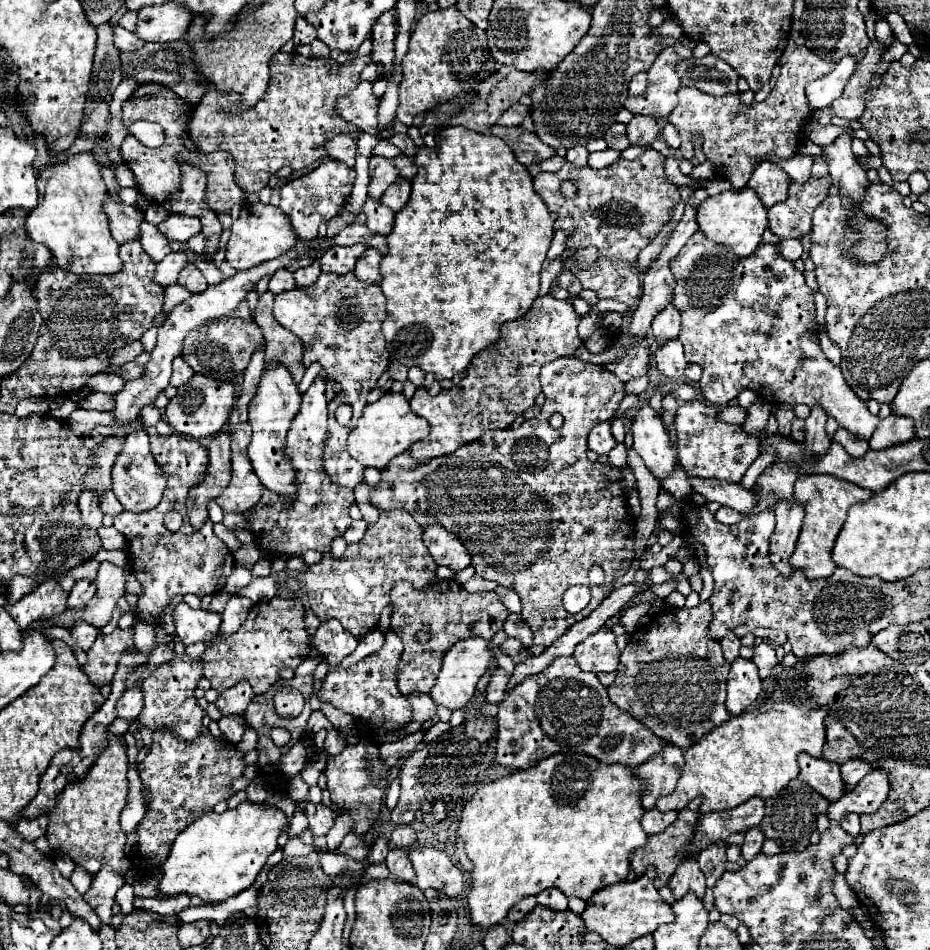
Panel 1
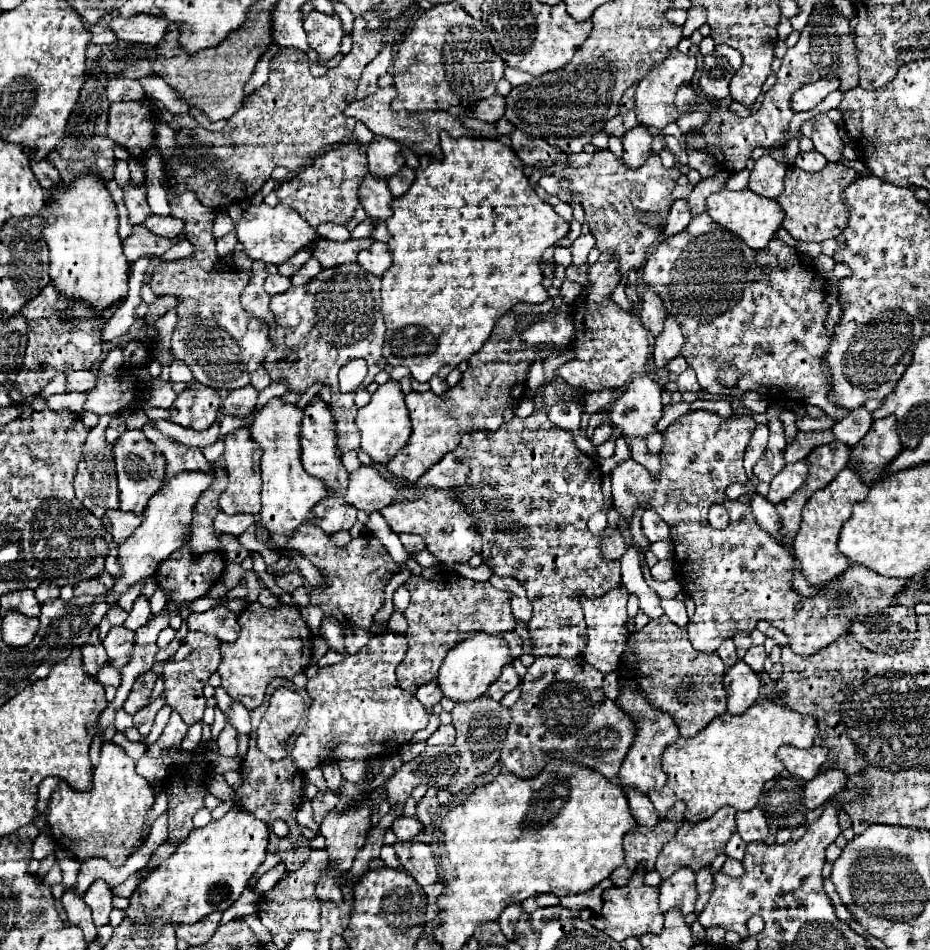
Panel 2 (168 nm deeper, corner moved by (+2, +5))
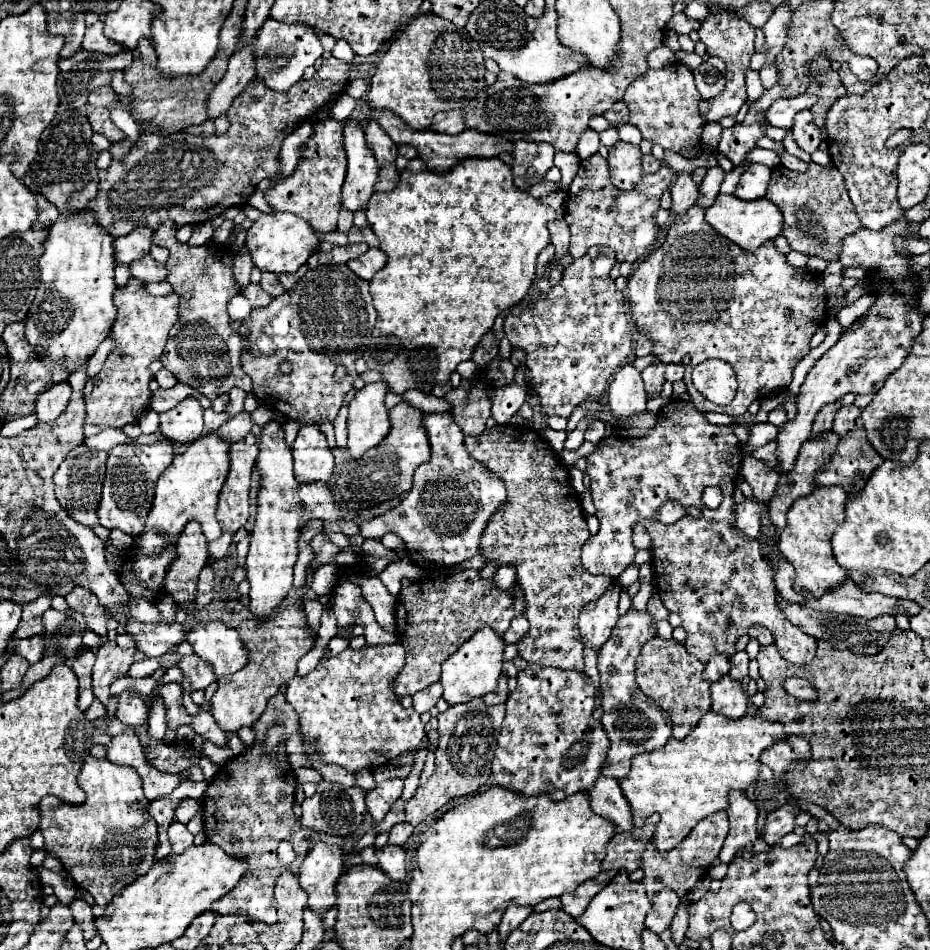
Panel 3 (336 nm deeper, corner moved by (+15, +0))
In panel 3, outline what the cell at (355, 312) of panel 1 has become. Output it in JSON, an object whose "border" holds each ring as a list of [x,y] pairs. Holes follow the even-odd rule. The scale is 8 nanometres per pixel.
{"border":[[[346,264],[316,268],[314,278],[306,278],[306,286],[302,294],[292,294],[290,290],[286,290],[284,294],[276,296],[268,306],[252,310],[250,316],[242,320],[238,332],[244,340],[248,340],[248,344],[242,348],[240,360],[244,372],[252,378],[254,384],[252,392],[256,394],[262,406],[274,408],[280,414],[284,414],[288,420],[294,420],[298,424],[332,422],[342,406],[346,392],[352,390],[352,382],[358,378],[354,360],[362,356],[364,348],[368,346],[374,322],[376,322],[376,310],[372,306],[366,280],[358,278]],[[284,360],[290,362],[288,374],[284,374],[278,368],[280,362]],[[338,366],[346,368],[346,378],[336,382],[334,374]]]}

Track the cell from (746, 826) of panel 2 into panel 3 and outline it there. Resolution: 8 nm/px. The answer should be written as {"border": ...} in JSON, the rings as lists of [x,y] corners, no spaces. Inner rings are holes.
{"border":[[[730,790],[728,792],[728,818],[730,818],[730,832],[724,840],[724,846],[718,854],[718,860],[728,864],[732,858],[744,850],[748,844],[758,840],[758,806],[746,796],[742,790]]]}

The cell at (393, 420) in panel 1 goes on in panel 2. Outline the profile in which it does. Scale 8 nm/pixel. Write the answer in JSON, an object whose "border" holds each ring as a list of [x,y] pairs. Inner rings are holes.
{"border":[[[387,381],[385,385],[379,385],[379,389],[371,395],[369,405],[361,407],[355,419],[355,425],[361,433],[361,449],[375,461],[375,463],[387,463],[393,459],[393,455],[407,445],[411,439],[411,419],[405,405],[405,395],[397,381]]]}

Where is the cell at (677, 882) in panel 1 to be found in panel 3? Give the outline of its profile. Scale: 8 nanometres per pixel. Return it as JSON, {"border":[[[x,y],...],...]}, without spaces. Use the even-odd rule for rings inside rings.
{"border":[[[662,890],[652,898],[652,910],[646,916],[646,928],[654,934],[662,934],[676,914],[676,908],[680,904],[680,898],[672,890]]]}

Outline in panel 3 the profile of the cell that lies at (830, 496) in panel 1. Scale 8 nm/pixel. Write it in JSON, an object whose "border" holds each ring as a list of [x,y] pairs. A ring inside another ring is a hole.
{"border":[[[818,486],[810,496],[798,498],[786,514],[786,528],[780,530],[778,550],[784,560],[794,566],[794,590],[820,598],[826,590],[834,590],[848,580],[848,570],[844,570],[832,554],[832,534],[840,522],[844,522],[844,508],[848,494],[842,486]]]}

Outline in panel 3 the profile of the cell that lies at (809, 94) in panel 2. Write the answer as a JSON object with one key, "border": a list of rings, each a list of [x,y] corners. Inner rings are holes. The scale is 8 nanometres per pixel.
{"border":[[[798,94],[794,98],[782,98],[776,100],[768,110],[766,110],[766,120],[770,126],[778,126],[778,128],[792,128],[794,116],[806,108],[810,108],[816,102],[816,96],[812,94]]]}

